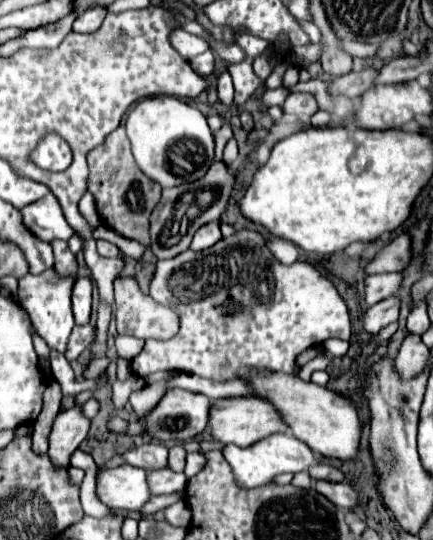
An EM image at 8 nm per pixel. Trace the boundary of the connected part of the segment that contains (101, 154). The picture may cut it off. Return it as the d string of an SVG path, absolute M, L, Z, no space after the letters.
M119 126L115 132L111 132L101 146L97 146L87 154L87 162L91 172L89 192L95 198L101 220L117 234L149 246L149 216L151 210L159 204L161 186L151 178L147 178L135 164L125 128Z

